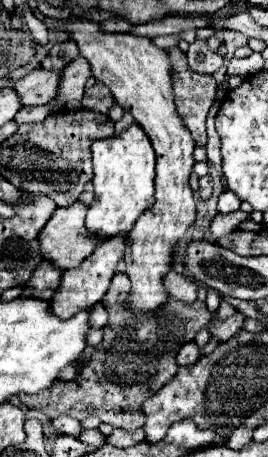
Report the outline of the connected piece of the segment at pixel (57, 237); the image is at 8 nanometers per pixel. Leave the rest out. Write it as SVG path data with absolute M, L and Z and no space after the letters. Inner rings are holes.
M74 202L72 206L54 210L52 218L40 232L40 248L42 248L46 260L50 260L56 266L66 270L66 268L74 268L76 264L80 264L84 258L88 258L94 252L94 248L100 240L94 236L94 232L90 232L86 228L86 224L84 224L86 212L88 212L88 206L82 202Z

